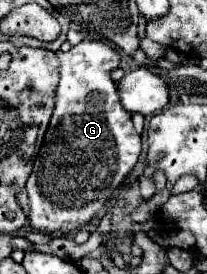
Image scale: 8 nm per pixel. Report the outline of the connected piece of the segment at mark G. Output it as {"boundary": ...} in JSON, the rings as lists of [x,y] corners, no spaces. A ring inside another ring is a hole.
{"boundary":[[[81,41],[67,53],[55,51],[59,59],[59,85],[55,91],[55,107],[51,115],[45,141],[35,159],[33,173],[25,185],[29,195],[29,225],[45,233],[71,233],[79,231],[105,207],[113,191],[123,183],[135,167],[141,153],[141,137],[133,129],[131,115],[121,107],[117,89],[109,71],[119,67],[119,53],[101,41]]]}

